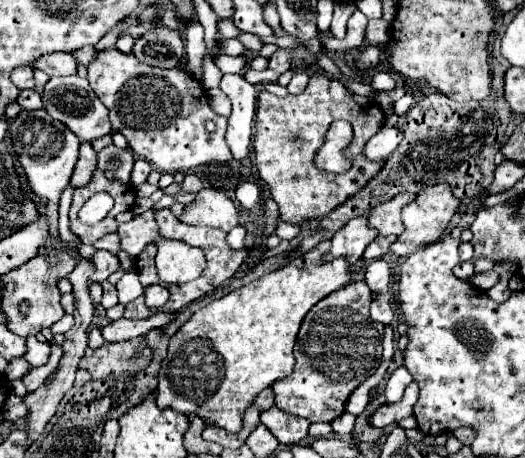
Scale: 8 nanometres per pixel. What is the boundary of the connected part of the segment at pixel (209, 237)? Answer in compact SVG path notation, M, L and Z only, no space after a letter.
M169 208L155 210L155 220L157 220L159 230L161 230L161 234L163 234L165 238L175 238L175 240L183 240L183 242L187 242L187 244L191 244L191 246L199 246L199 248L205 252L205 256L207 256L207 268L205 268L205 274L203 274L203 276L199 276L197 280L187 282L187 284L167 284L167 290L171 292L171 298L169 298L167 306L163 306L165 312L181 310L181 308L187 306L189 302L193 302L193 300L197 300L199 296L211 292L211 290L217 288L221 282L229 280L229 278L237 272L237 268L243 264L243 262L239 262L239 260L241 260L239 254L235 254L235 252L227 246L227 242L225 242L225 236L227 236L227 234L225 234L225 232L213 230L213 228L207 228L207 226L189 226L189 224L183 224L181 220L177 220L177 218L171 214Z

